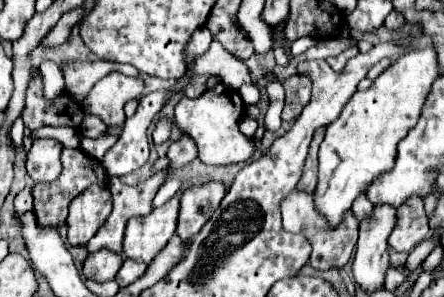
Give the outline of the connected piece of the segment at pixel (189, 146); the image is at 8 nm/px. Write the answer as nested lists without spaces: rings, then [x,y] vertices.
[[[182,134],[176,142],[170,144],[170,170],[174,168],[182,168],[184,164],[192,162],[196,158],[196,142],[188,136]]]

